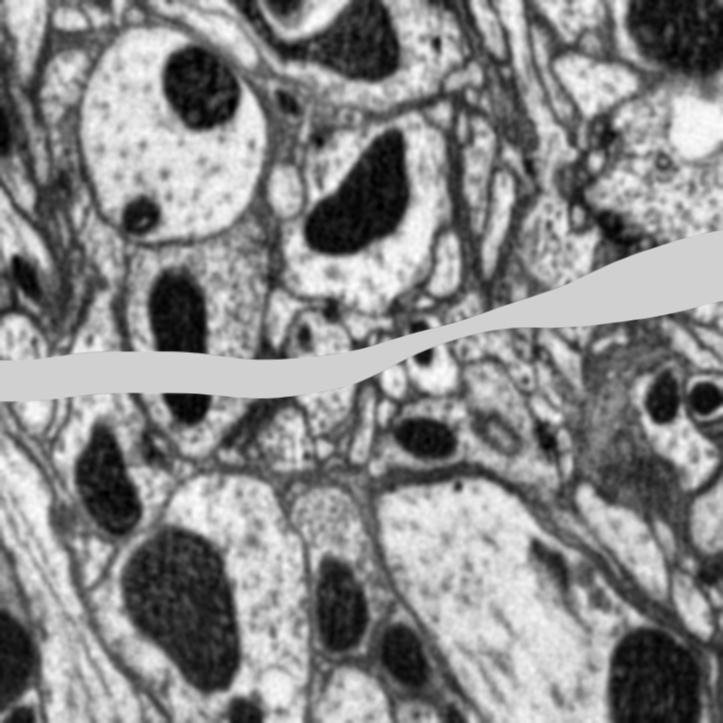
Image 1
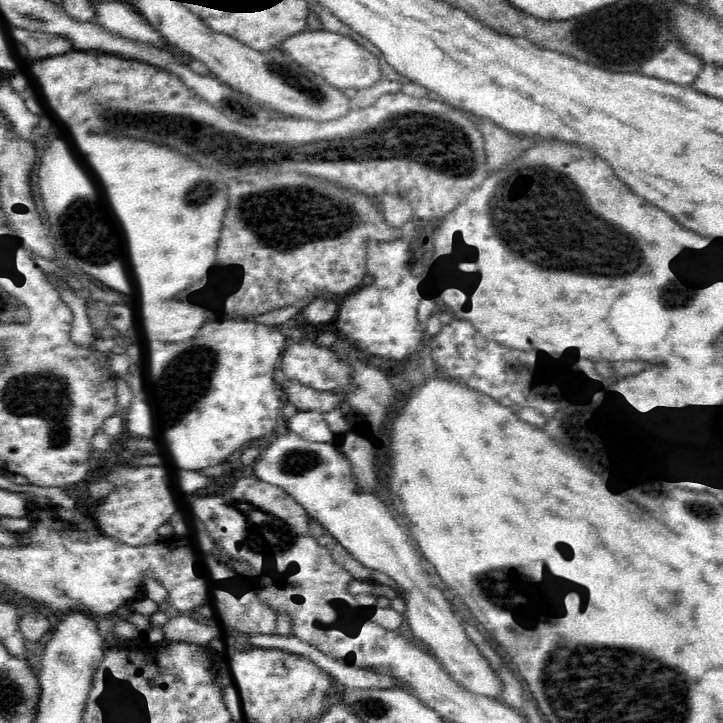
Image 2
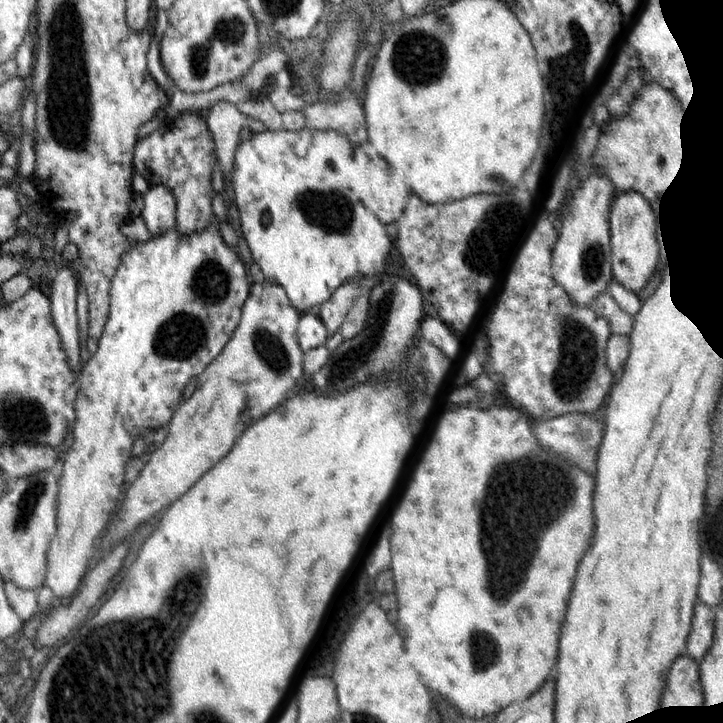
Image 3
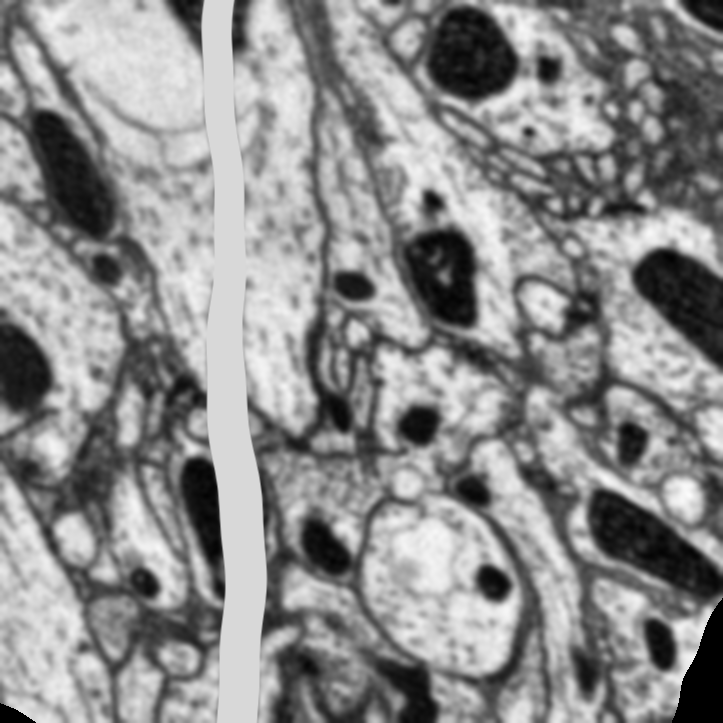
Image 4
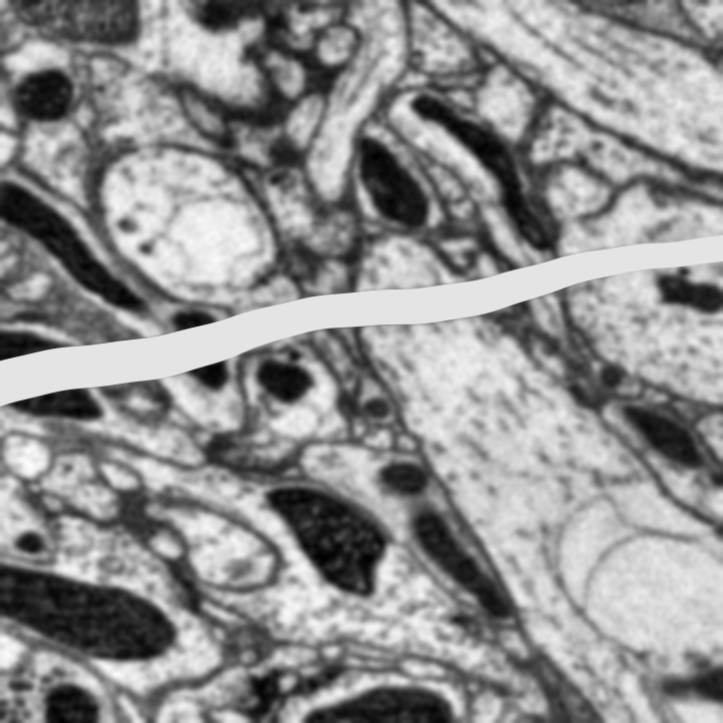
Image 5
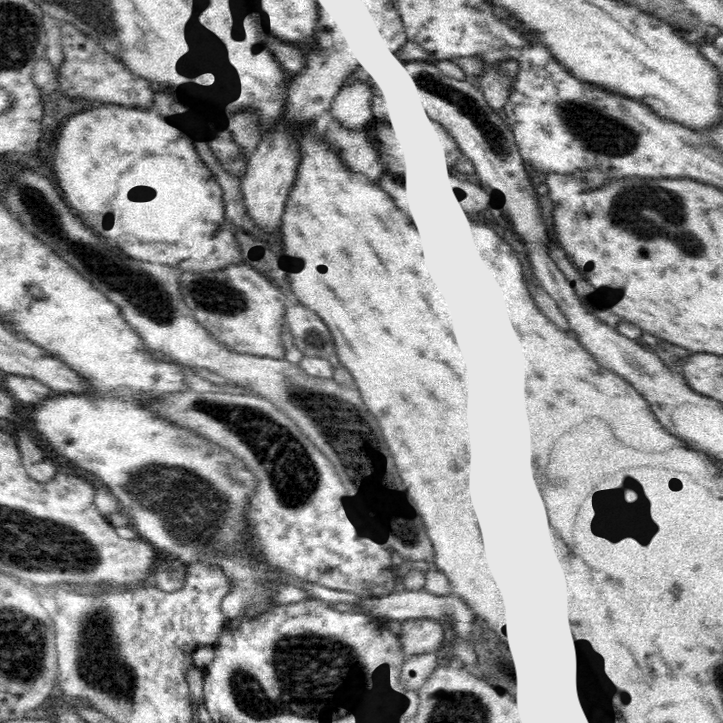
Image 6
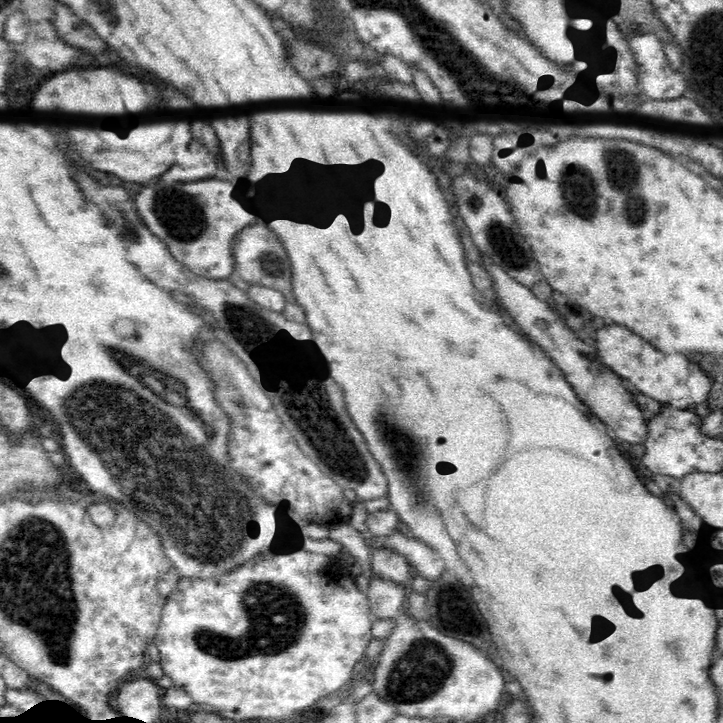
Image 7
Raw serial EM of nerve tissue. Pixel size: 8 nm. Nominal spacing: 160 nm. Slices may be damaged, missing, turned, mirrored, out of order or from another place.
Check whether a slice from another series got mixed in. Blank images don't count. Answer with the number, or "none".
none

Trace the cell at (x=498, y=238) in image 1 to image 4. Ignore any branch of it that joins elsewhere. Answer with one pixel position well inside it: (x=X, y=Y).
(x=550, y=309)

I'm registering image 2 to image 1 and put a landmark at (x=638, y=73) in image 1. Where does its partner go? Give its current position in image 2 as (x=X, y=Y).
(x=60, y=667)

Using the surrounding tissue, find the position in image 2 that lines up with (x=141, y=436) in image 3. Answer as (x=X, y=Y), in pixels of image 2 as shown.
(x=370, y=599)

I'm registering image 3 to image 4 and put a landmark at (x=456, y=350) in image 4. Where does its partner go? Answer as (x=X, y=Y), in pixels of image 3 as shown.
(x=254, y=233)

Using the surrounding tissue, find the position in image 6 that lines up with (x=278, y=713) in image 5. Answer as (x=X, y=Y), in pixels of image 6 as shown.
(x=206, y=644)

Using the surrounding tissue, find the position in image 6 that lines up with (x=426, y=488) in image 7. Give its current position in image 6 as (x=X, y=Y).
(x=465, y=542)

